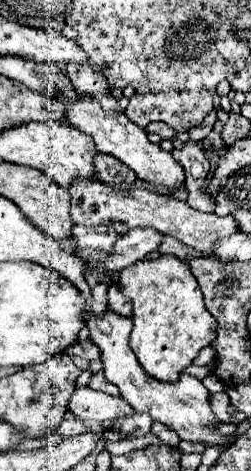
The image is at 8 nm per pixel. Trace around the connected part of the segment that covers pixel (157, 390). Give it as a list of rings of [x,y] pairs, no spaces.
[[[106,309],[102,315],[86,311],[82,313],[82,317],[90,331],[90,339],[102,351],[100,359],[104,363],[106,379],[120,389],[120,395],[132,405],[134,411],[148,413],[154,421],[160,421],[172,427],[174,431],[178,431],[180,439],[186,439],[186,441],[204,441],[208,447],[226,445],[230,441],[230,437],[222,437],[210,429],[210,425],[218,423],[218,419],[212,413],[208,403],[210,393],[200,379],[188,373],[180,373],[180,379],[176,383],[162,383],[162,381],[154,381],[142,369],[142,365],[138,365],[138,359],[134,357],[134,351],[130,349],[130,329],[132,329],[130,317],[118,317],[118,313],[110,313],[110,309]]]

